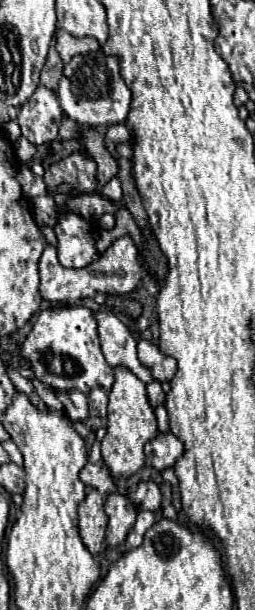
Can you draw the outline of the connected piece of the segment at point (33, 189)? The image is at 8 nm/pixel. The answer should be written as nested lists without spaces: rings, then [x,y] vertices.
[[[23,166],[18,171],[17,180],[21,186],[23,196],[27,198],[35,198],[35,196],[47,194],[47,186],[45,186],[43,178],[35,176],[27,166]]]

